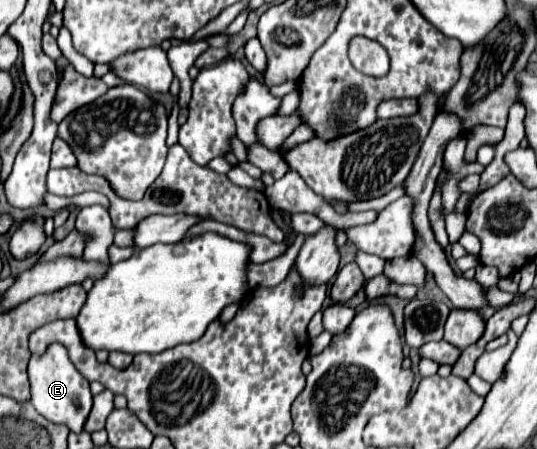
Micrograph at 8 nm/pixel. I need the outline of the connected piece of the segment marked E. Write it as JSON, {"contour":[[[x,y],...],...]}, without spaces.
{"contour":[[[55,343],[47,349],[45,355],[31,355],[27,371],[31,381],[31,405],[49,421],[67,425],[73,433],[81,433],[93,405],[93,395],[89,391],[89,381],[75,369],[67,349]]]}

